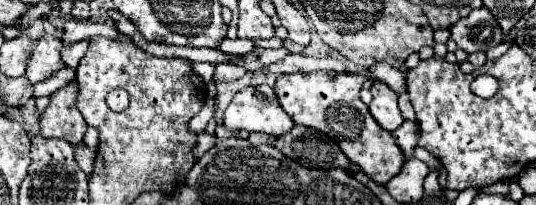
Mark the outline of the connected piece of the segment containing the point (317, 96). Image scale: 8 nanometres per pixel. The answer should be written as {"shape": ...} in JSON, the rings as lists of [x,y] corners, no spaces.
{"shape":[[[311,71],[311,73],[289,73],[281,75],[275,83],[275,93],[281,107],[297,125],[307,125],[327,133],[335,139],[343,153],[361,167],[375,183],[387,183],[403,167],[403,155],[391,133],[387,133],[369,113],[361,101],[359,91],[365,77],[357,73],[335,73],[335,71]]]}

